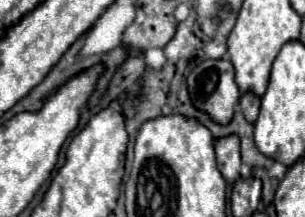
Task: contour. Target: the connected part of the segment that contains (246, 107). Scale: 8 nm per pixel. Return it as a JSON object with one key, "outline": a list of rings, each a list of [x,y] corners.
{"outline":[[[244,92],[240,96],[240,110],[248,122],[254,122],[258,116],[258,110],[260,110],[260,98],[252,92]]]}

